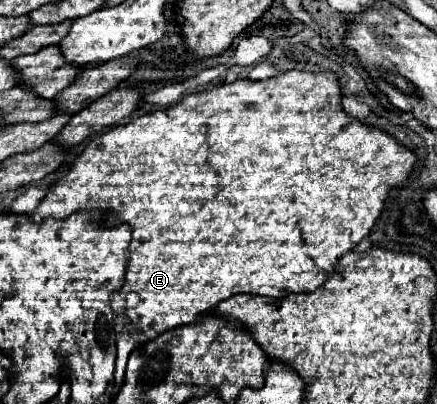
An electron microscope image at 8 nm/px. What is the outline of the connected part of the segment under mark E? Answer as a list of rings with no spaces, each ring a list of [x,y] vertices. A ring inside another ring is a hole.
[[[285,72],[269,80],[251,82],[251,80],[235,80],[231,84],[221,84],[215,88],[209,88],[205,92],[191,94],[177,102],[175,106],[169,106],[165,110],[149,112],[125,126],[111,128],[105,134],[99,134],[93,138],[87,148],[75,158],[71,168],[63,178],[59,178],[53,186],[49,186],[45,198],[31,214],[33,222],[43,222],[45,218],[69,218],[75,212],[81,210],[99,210],[103,212],[103,224],[129,224],[133,238],[129,244],[129,268],[127,278],[123,286],[115,292],[111,292],[109,304],[115,312],[115,334],[117,334],[117,370],[115,370],[115,388],[121,388],[123,376],[125,376],[125,364],[135,350],[135,346],[143,342],[151,342],[151,338],[157,338],[159,334],[191,324],[195,322],[201,312],[213,310],[221,300],[231,298],[235,294],[257,294],[257,296],[269,296],[269,298],[283,298],[285,294],[293,292],[313,292],[319,288],[327,276],[333,270],[333,264],[353,250],[373,228],[375,220],[379,218],[383,210],[383,202],[389,194],[389,190],[395,184],[403,184],[415,164],[415,154],[409,152],[405,146],[401,146],[395,138],[385,134],[379,128],[365,126],[357,118],[351,118],[341,108],[341,88],[339,80],[333,72]]]

